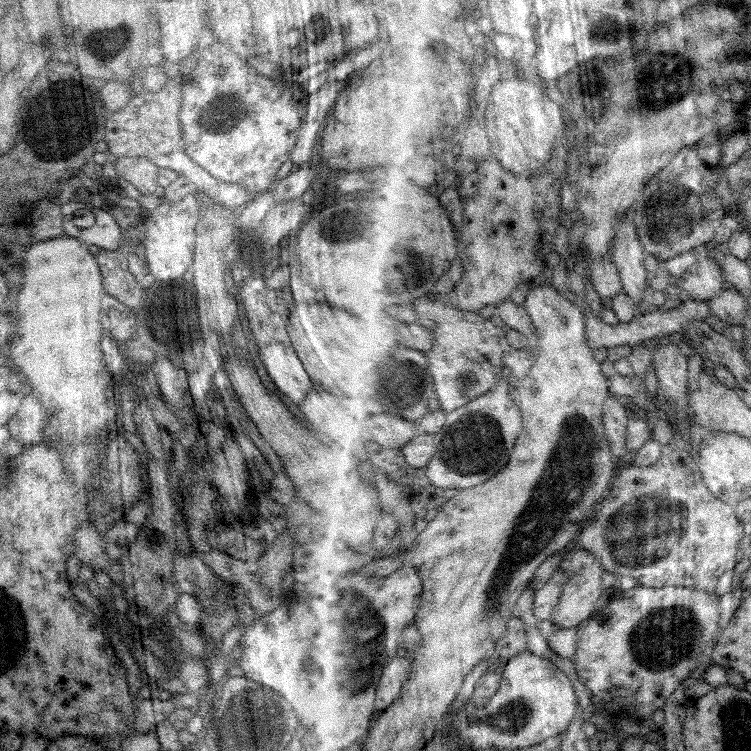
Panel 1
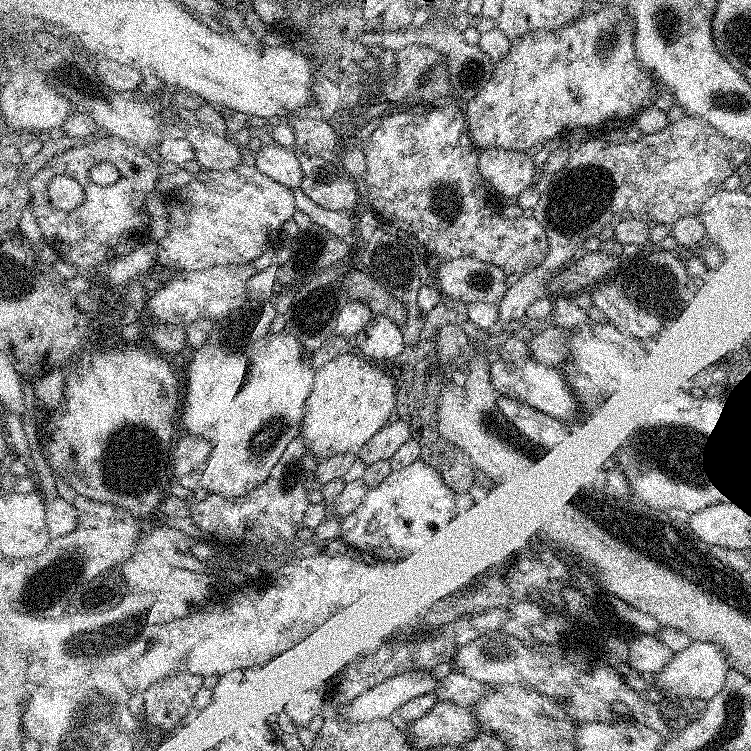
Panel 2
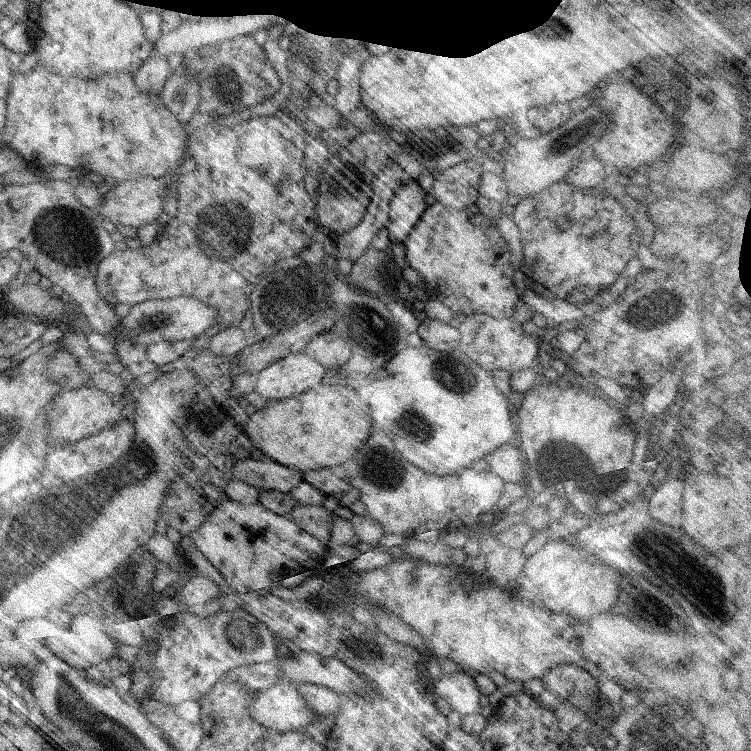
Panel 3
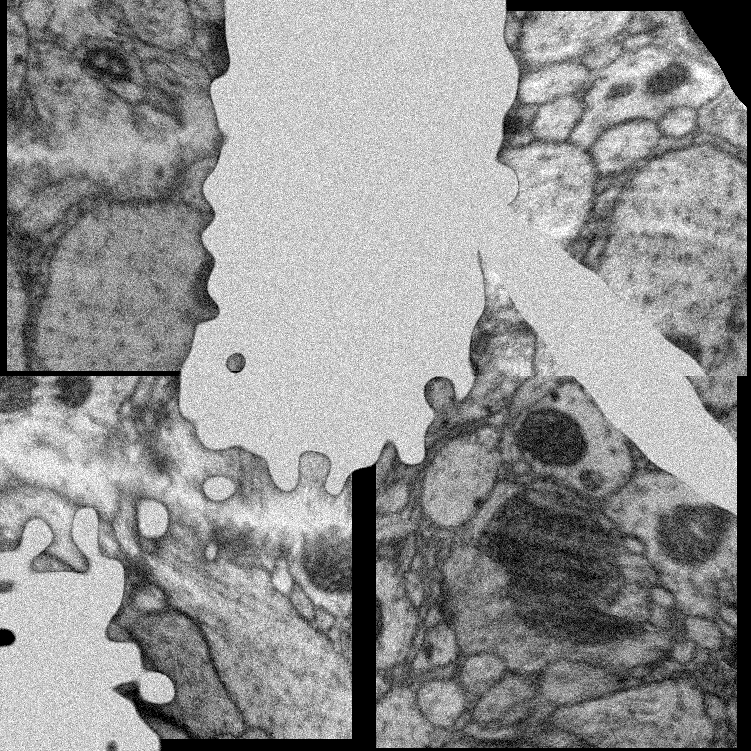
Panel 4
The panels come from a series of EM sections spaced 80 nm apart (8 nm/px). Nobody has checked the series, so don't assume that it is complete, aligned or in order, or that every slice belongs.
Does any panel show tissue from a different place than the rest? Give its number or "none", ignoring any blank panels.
4

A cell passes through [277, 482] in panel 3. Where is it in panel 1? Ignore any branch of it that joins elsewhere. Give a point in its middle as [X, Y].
[387, 429]

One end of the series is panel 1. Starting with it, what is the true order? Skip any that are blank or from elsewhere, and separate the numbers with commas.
1, 2, 3

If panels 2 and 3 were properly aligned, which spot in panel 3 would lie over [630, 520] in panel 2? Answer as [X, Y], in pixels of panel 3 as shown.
[62, 502]

